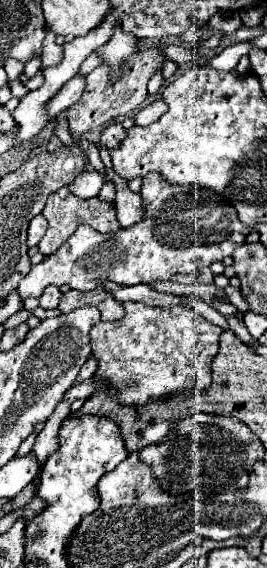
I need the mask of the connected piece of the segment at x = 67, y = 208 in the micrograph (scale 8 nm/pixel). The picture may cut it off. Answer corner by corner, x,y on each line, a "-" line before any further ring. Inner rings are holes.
60,188
58,192
54,192
54,194
48,196
42,214
44,214
44,218
48,220
48,230
46,230
44,238
40,240
38,248
40,248
40,252
46,254
46,256
48,256
48,254
54,254
54,252
76,232
76,228
82,226
82,224
88,224
88,226
92,226
94,230
102,232
102,234
112,234
112,232
120,230
114,204
102,202
102,200
98,200
98,198
82,200
82,198
76,198
74,194
70,194
66,188

